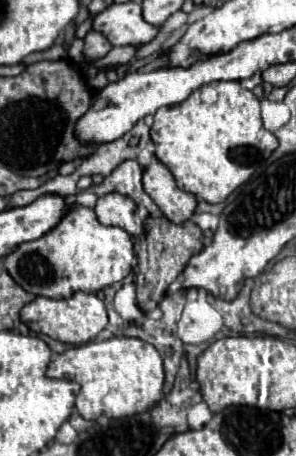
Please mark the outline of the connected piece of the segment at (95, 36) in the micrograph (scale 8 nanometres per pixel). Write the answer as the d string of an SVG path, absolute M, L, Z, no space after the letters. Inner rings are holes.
M90 30L84 36L84 54L86 54L86 58L102 58L102 56L108 54L108 50L112 50L112 44L98 30Z

